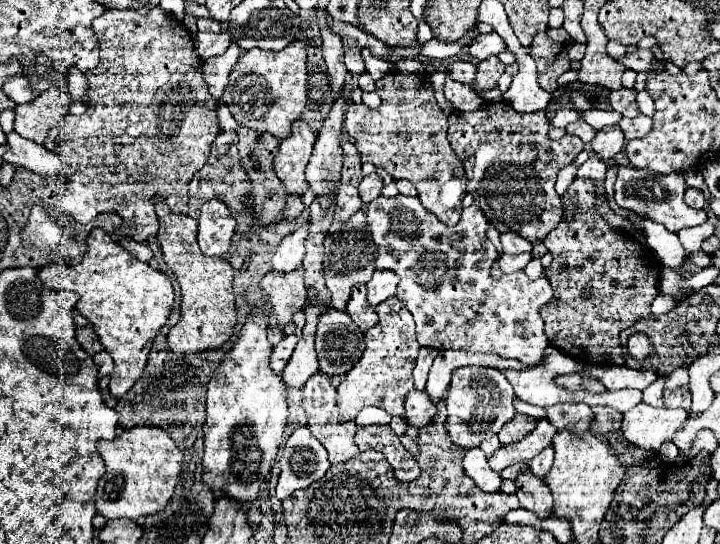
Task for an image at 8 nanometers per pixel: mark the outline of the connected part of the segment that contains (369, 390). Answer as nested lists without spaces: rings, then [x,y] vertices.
[[[391,297],[387,301],[383,301],[381,305],[375,307],[377,315],[379,315],[379,323],[365,331],[365,351],[361,361],[357,361],[357,365],[343,377],[341,385],[337,387],[337,407],[339,407],[339,415],[345,421],[351,421],[357,417],[357,411],[363,405],[381,405],[389,415],[397,415],[403,417],[405,415],[405,395],[409,391],[413,391],[413,363],[417,359],[417,355],[413,355],[413,351],[419,351],[419,343],[415,339],[415,321],[413,315],[409,313],[409,309],[405,307],[405,303],[401,303],[397,297]]]

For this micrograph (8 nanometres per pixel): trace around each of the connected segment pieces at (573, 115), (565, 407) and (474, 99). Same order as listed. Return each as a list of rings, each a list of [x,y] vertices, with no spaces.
[[[559,109],[557,113],[555,113],[555,117],[551,119],[551,125],[553,127],[567,127],[569,123],[573,123],[573,121],[577,121],[581,115],[577,113],[577,111],[573,111],[573,109]]]
[[[559,403],[547,409],[547,419],[559,429],[567,429],[573,435],[585,435],[593,427],[593,417],[581,417],[581,415],[593,415],[591,407],[585,403]]]
[[[445,71],[445,87],[443,87],[443,93],[447,97],[447,101],[451,105],[455,105],[455,109],[459,111],[475,111],[479,109],[485,101],[471,89],[471,87],[465,87],[463,83],[457,83],[449,71]]]

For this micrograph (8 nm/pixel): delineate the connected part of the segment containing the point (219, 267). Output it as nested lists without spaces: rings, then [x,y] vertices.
[[[155,203],[159,217],[157,239],[161,243],[163,259],[175,273],[183,299],[181,321],[169,329],[167,343],[175,353],[199,353],[223,347],[235,329],[235,299],[231,291],[233,267],[221,257],[207,257],[197,245],[197,221],[189,215],[175,215],[167,205]]]

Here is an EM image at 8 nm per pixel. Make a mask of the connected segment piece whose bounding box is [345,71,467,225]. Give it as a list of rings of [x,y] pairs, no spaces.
[[[389,71],[385,77],[377,81],[377,95],[381,97],[381,105],[377,109],[367,109],[363,103],[351,103],[345,113],[345,127],[349,137],[355,139],[355,147],[361,155],[363,163],[373,163],[375,167],[385,169],[395,181],[407,179],[415,185],[423,207],[435,213],[445,225],[455,225],[461,217],[461,199],[465,197],[465,171],[457,155],[453,153],[447,141],[447,115],[437,107],[433,97],[433,87],[429,75],[403,75],[397,71]]]

